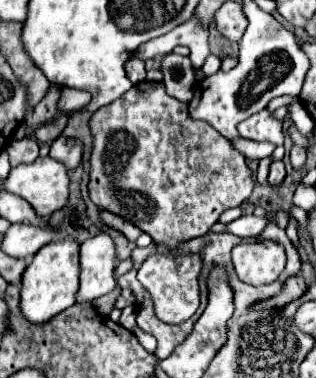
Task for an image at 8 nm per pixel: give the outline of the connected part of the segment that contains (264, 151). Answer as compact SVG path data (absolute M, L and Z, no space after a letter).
M242 137L236 139L236 143L232 143L236 151L240 151L246 159L250 161L260 161L264 157L270 157L274 151L272 143L258 143L258 141L246 141Z

